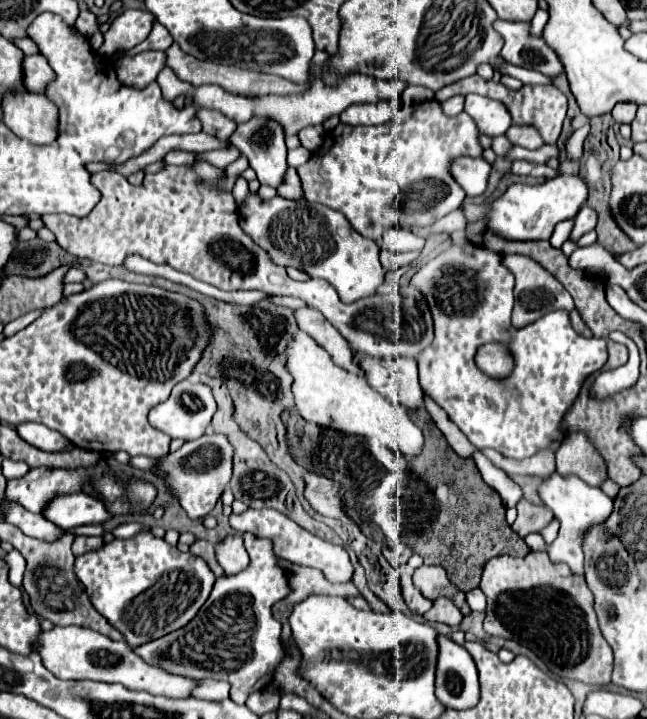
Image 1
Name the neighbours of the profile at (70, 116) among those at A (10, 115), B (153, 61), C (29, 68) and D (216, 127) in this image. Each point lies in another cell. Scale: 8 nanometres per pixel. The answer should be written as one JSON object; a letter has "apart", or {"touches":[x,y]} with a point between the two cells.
{"A":{"touches":[57,112]},"B":{"touches":[127,85]},"C":{"touches":[51,70]},"D":{"touches":[198,118]}}

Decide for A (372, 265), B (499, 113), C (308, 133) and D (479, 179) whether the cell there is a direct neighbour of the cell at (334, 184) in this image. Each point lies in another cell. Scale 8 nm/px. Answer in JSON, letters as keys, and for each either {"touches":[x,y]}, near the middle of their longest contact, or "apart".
{"A":{"touches":[345,218]},"B":{"touches":[472,120]},"C":{"touches":[320,142]},"D":{"touches":[454,177]}}

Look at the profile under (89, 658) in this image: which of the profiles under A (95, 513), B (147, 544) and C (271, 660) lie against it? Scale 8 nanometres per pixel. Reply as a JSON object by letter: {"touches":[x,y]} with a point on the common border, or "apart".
{"A":"apart","B":{"touches":[127,643]},"C":{"touches":[161,668]}}

